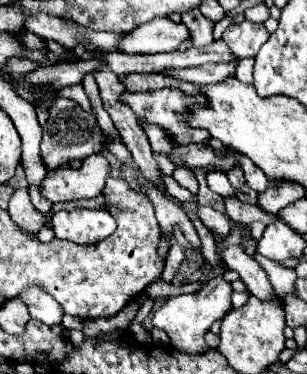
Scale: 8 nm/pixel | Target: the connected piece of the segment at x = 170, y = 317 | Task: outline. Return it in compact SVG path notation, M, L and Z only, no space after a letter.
M222 277L212 279L204 289L200 289L198 293L192 295L178 295L178 297L170 297L158 311L154 311L154 325L164 329L170 337L172 347L176 347L182 353L202 353L208 351L208 345L204 341L204 335L208 333L210 325L218 319L224 319L226 313L232 309L232 287L230 283L226 283Z

